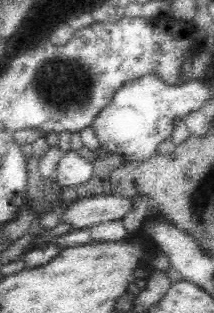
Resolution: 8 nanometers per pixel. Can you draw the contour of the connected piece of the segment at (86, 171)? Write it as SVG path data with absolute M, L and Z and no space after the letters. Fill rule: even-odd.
M77 151L62 154L57 162L54 180L60 187L75 188L89 181L93 176L93 161L79 156Z

